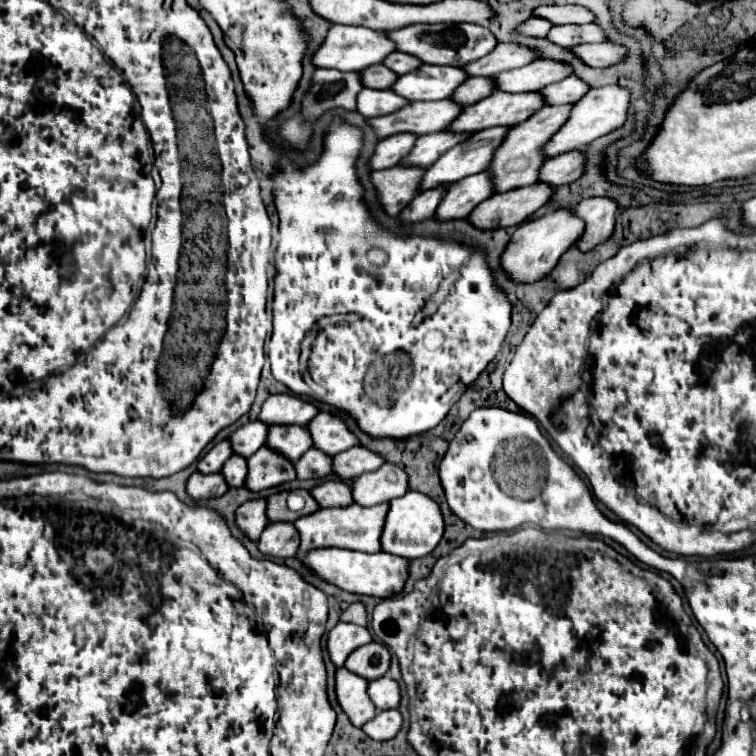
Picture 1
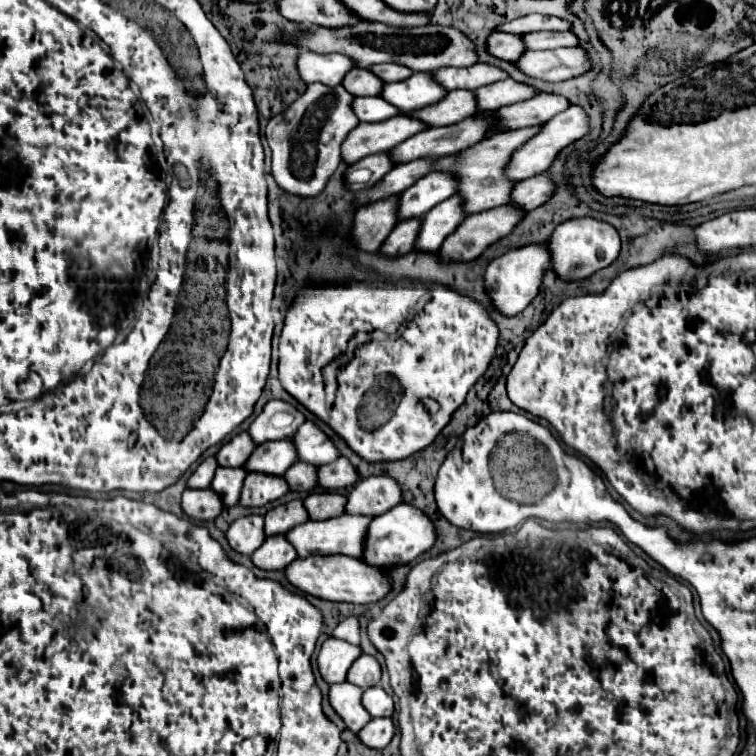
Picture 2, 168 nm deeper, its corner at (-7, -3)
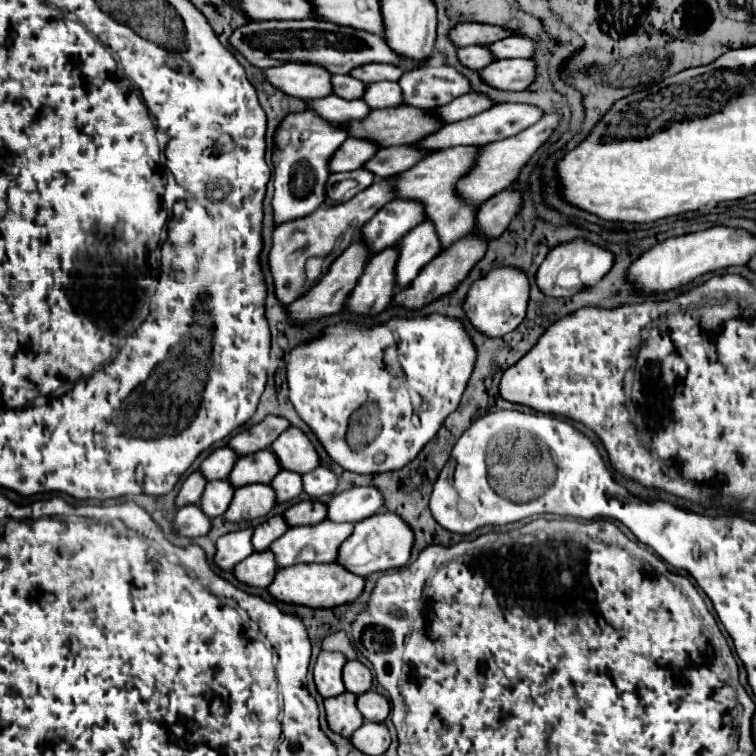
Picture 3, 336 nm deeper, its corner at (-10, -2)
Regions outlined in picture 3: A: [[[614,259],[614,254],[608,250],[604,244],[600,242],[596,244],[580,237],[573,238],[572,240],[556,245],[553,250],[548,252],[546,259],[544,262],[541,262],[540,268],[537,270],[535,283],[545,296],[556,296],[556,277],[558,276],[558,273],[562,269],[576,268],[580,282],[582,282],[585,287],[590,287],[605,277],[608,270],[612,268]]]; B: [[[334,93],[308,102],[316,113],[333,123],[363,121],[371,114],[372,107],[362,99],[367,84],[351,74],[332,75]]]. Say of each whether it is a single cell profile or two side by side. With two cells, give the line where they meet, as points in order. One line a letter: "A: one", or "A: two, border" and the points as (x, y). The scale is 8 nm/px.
A: one
B: two, border (333, 94), (336, 93), (347, 99), (361, 98)

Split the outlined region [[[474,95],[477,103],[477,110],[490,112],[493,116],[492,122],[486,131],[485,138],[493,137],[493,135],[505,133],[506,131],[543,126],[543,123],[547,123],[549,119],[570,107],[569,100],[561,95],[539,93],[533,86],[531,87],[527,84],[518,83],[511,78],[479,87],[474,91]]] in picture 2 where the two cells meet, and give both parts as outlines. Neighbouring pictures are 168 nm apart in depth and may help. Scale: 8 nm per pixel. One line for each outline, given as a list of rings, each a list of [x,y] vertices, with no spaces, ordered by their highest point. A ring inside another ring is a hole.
[[[508,78],[479,87],[474,91],[474,95],[477,110],[492,113],[500,107],[530,99],[530,97],[537,95],[537,92],[533,86]]]
[[[537,92],[537,95],[530,97],[530,99],[492,111],[492,122],[488,126],[485,138],[506,131],[543,126],[543,123],[547,123],[549,119],[569,107],[569,100],[561,95]]]

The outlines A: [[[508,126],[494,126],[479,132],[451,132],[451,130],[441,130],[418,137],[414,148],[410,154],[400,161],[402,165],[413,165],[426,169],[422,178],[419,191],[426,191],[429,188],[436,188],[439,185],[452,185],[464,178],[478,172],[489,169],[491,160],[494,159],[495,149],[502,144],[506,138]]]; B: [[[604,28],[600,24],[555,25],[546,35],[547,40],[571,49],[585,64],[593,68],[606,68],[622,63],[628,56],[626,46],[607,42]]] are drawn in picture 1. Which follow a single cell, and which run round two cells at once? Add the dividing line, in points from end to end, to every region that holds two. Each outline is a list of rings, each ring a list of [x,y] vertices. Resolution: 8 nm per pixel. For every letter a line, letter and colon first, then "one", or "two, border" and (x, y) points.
A: two, border (473, 135), (450, 147), (426, 169)
B: two, border (605, 41), (579, 43), (571, 49)

